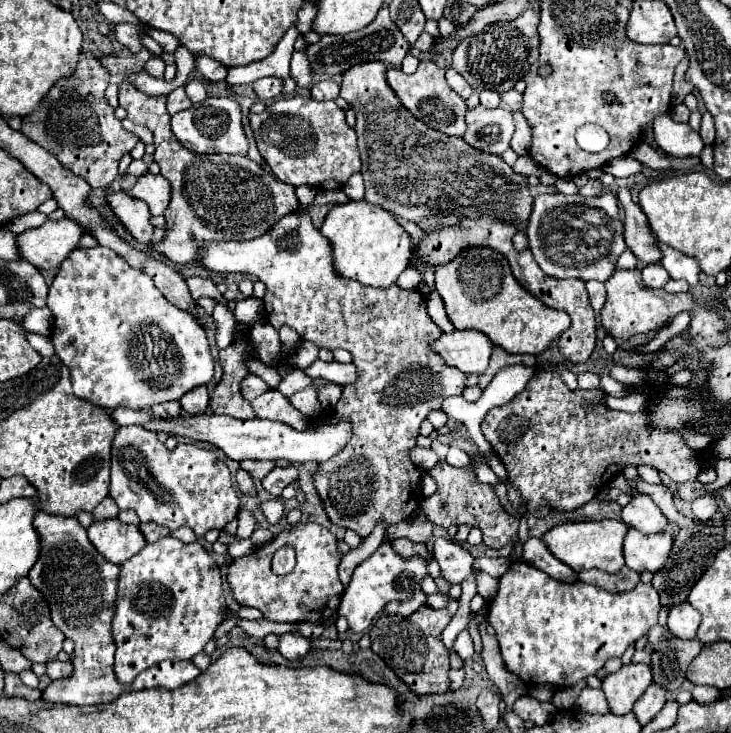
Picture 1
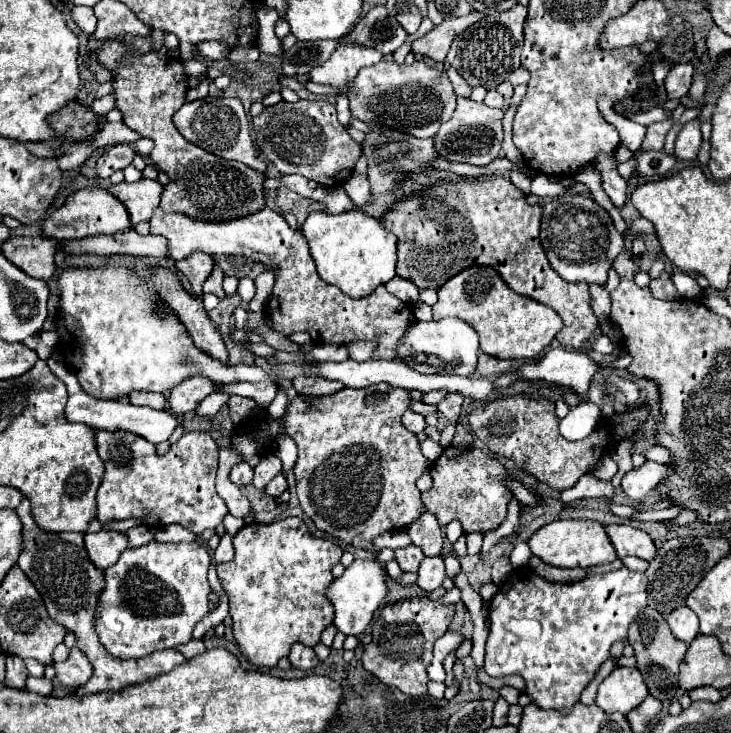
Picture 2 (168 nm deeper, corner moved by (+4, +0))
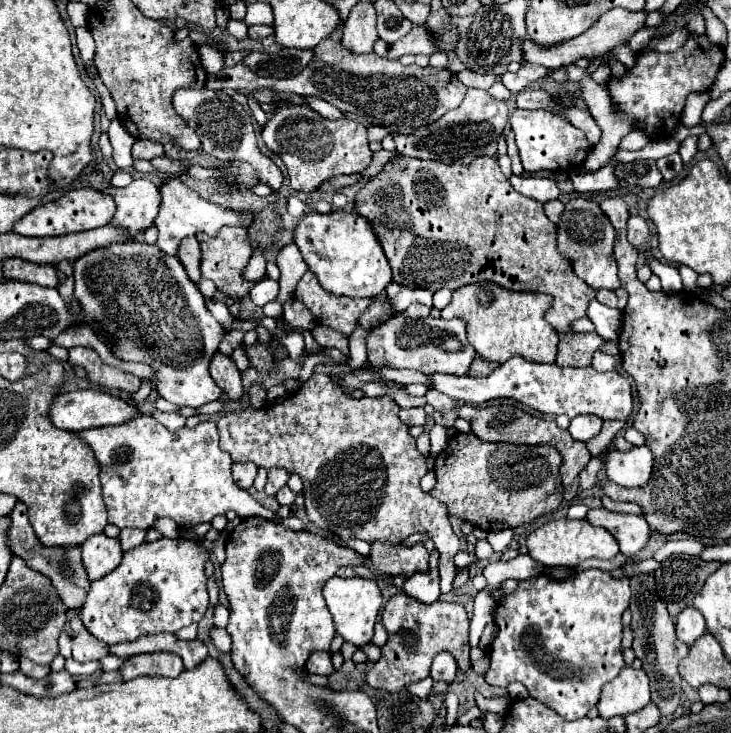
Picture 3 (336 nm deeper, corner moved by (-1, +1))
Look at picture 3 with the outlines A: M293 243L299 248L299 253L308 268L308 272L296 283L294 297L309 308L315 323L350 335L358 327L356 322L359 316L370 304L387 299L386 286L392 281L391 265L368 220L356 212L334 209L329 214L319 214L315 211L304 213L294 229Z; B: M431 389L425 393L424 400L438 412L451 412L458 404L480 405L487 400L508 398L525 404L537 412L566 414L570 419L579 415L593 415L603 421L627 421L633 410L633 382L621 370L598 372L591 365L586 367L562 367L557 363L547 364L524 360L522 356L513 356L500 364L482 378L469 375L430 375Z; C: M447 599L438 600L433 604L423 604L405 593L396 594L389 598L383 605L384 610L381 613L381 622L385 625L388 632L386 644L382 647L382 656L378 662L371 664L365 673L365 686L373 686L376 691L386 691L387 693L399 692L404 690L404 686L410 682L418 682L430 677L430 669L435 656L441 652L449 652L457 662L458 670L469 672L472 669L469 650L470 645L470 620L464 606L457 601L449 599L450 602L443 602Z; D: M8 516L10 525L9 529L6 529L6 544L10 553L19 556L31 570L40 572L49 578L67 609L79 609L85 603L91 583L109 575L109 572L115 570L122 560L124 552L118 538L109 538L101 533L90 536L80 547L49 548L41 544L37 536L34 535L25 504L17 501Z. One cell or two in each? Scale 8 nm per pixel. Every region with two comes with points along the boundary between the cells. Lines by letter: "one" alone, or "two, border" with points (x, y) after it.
A: two, border (308, 271), (325, 289), (337, 295), (353, 298), (374, 297), (385, 291)
B: two, border (431, 387), (448, 395), (457, 404)
C: one
D: two, border (80, 546), (80, 560), (90, 583)

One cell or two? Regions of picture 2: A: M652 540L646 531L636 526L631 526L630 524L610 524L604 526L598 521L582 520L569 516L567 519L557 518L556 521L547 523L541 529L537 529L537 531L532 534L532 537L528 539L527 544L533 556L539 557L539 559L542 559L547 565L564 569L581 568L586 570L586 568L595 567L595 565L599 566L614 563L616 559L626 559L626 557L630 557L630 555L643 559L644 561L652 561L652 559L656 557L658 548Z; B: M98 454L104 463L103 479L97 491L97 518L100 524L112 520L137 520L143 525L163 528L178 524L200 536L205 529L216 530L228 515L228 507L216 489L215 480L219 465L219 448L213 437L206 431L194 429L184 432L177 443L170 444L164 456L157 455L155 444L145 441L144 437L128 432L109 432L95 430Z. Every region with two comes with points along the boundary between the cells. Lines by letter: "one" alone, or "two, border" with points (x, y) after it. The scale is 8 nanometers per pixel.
A: two, border (605, 526), (605, 532), (611, 540), (618, 558)
B: one

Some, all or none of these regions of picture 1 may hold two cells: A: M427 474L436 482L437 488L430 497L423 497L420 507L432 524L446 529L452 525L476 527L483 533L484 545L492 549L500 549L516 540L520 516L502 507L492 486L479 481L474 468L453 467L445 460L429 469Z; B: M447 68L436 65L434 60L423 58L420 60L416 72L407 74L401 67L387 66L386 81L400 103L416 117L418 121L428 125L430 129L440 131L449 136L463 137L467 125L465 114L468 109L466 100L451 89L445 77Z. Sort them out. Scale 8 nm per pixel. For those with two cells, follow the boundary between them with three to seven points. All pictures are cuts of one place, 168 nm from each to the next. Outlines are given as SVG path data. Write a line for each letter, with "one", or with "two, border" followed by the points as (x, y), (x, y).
A: one
B: one

